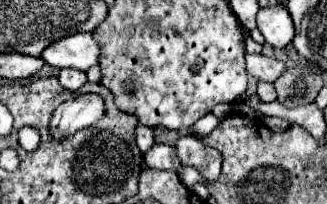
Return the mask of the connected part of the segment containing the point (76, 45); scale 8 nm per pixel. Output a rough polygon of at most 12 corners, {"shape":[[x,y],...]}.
{"shape":[[73,34],[45,48],[55,68],[85,72],[99,64],[91,34]]}

